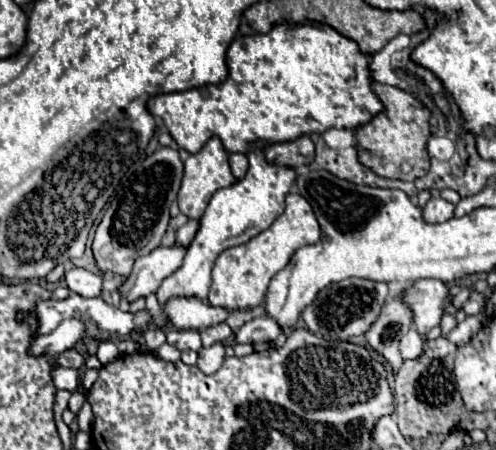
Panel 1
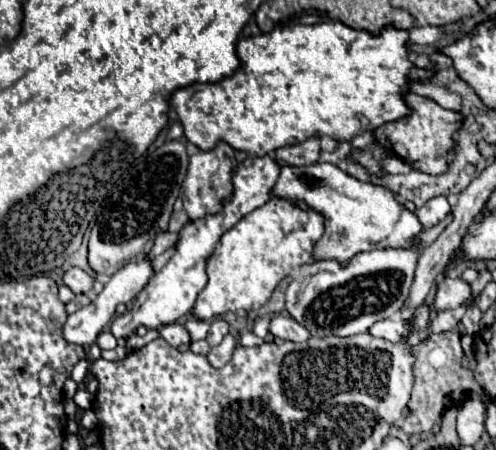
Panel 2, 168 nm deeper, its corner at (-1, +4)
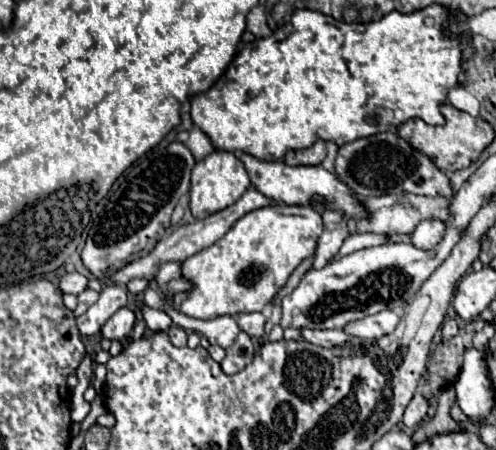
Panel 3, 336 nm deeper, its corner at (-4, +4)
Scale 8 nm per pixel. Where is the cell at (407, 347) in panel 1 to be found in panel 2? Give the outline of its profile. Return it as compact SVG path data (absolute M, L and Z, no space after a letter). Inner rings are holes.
M379 320L369 328L369 334L389 342L399 342L403 336L407 336L407 326L401 320Z

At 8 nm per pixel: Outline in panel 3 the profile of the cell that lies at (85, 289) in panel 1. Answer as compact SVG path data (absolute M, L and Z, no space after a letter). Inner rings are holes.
M78 272L64 274L64 276L60 278L58 288L60 288L62 292L68 292L68 294L80 294L80 292L84 292L84 290L88 288L88 280L86 280L82 274L78 274Z

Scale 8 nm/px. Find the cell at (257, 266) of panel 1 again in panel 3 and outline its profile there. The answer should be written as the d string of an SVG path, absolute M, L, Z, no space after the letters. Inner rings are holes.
M274 204L252 210L224 238L182 262L184 276L194 282L194 290L178 294L170 302L176 310L200 320L212 320L222 314L260 312L286 284L294 268L314 254L322 230L322 216L312 206Z

